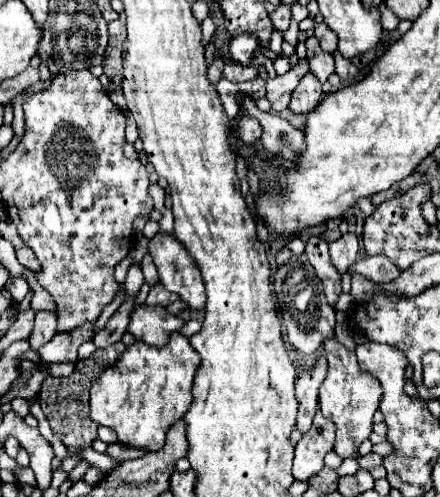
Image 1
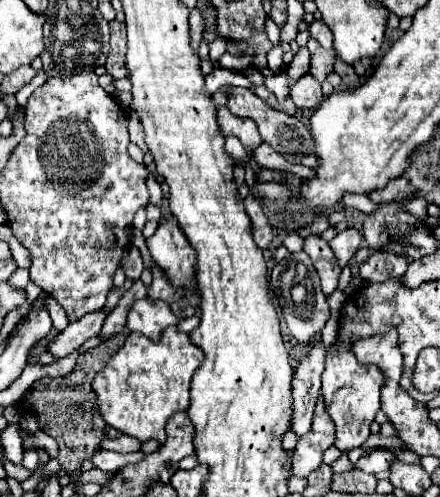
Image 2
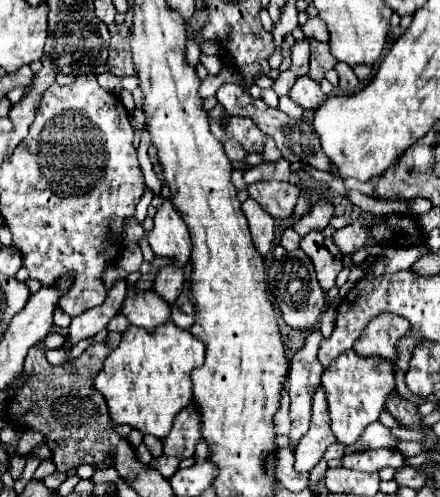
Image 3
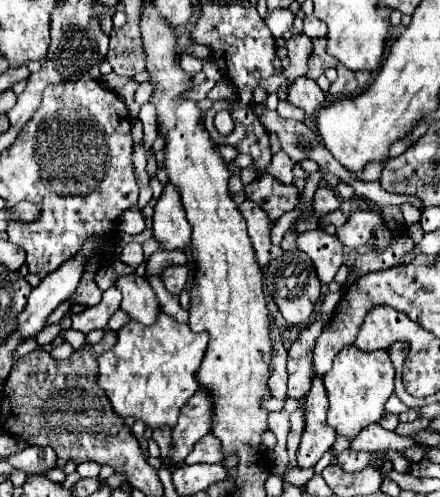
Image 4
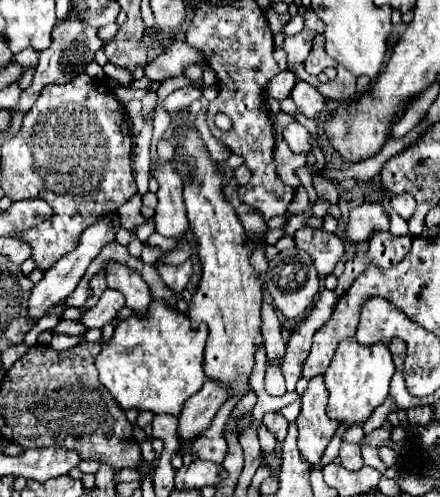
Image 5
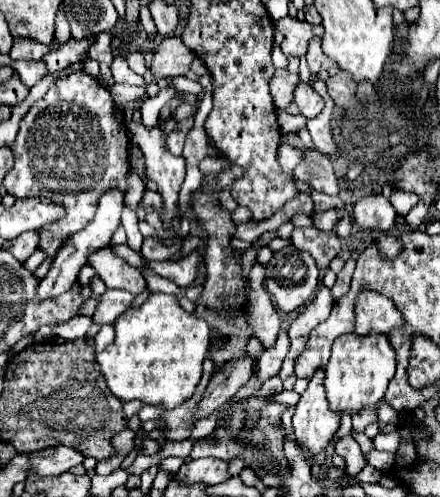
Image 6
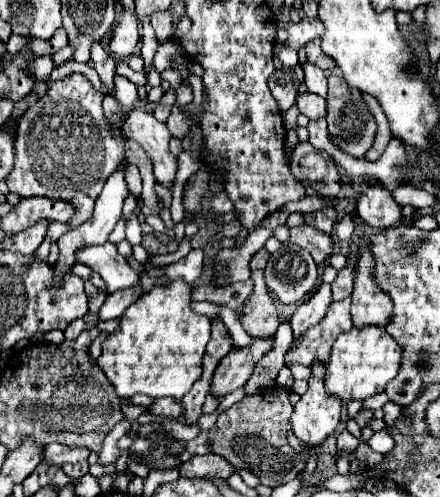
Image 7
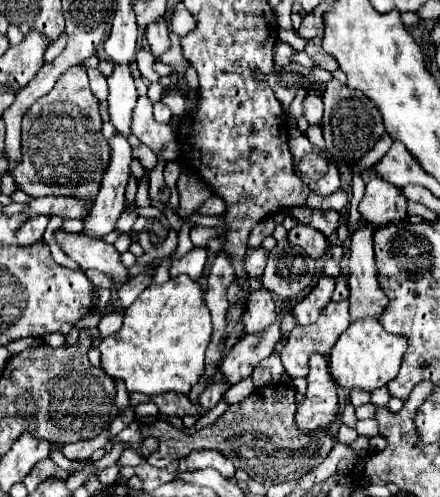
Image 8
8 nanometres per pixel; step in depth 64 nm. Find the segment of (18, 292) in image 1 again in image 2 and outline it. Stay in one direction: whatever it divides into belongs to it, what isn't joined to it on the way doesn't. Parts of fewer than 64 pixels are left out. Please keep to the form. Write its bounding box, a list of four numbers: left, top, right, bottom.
[9,268,30,290]

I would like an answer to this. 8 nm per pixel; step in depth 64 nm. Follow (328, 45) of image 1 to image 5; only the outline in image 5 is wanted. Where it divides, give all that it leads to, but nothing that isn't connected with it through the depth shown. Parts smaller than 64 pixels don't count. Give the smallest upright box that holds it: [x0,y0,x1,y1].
[304,12,324,34]

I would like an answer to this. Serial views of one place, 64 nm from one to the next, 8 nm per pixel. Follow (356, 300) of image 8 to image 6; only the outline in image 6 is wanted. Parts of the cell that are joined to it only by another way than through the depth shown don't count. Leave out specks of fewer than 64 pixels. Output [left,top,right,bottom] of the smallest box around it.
[356,290,404,336]

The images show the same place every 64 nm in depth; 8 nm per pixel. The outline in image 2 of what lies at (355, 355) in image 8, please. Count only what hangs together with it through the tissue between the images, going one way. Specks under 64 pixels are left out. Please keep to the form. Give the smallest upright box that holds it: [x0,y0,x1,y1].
[322,350,384,452]

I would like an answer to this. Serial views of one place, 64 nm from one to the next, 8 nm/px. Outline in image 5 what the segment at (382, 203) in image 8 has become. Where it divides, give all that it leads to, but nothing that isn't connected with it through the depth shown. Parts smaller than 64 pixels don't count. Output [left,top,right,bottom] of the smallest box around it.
[344,204,388,244]

